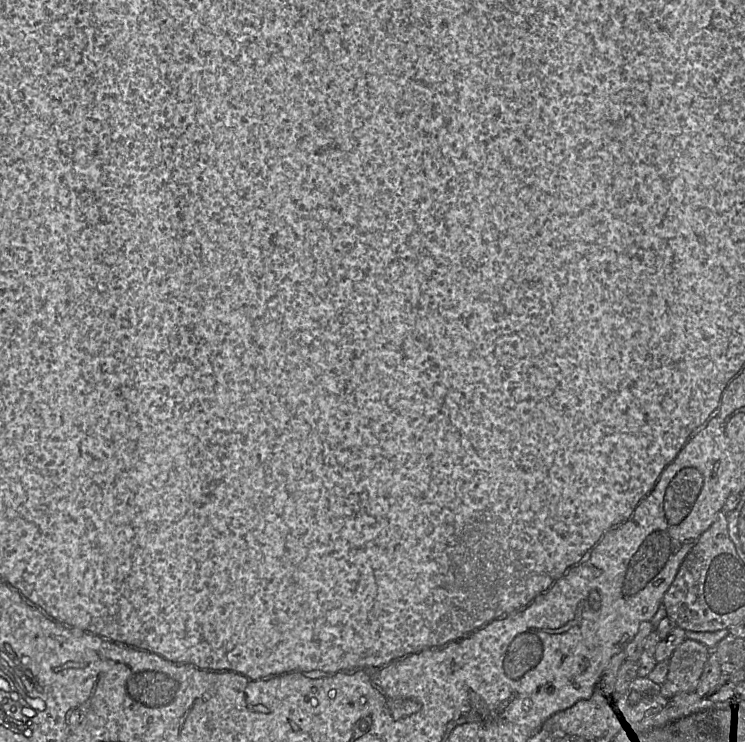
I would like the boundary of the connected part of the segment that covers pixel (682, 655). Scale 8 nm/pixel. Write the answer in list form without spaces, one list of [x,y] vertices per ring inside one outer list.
[[[687,639],[673,653],[662,694],[673,696],[682,692],[695,692],[712,650],[696,640]]]

